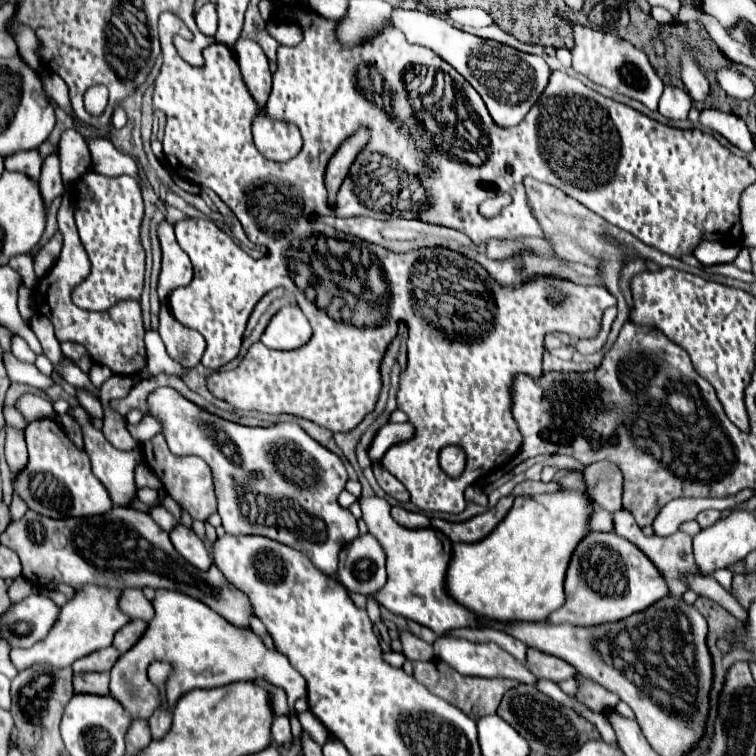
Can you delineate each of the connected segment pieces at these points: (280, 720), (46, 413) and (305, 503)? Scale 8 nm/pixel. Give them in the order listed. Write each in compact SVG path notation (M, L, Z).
M276 716L274 718L274 724L272 724L272 736L278 744L286 744L292 740L292 734L290 734L290 720L288 716Z
M22 394L16 402L16 410L24 416L26 422L32 422L38 418L56 418L52 402L36 394Z
M172 386L156 388L146 398L148 414L162 424L162 434L170 452L176 456L196 454L208 462L214 476L214 488L218 498L218 514L228 534L258 534L292 546L306 554L314 566L326 576L334 576L338 570L338 554L342 546L358 536L356 518L350 510L338 504L338 494L346 486L346 468L342 460L310 438L296 422L280 422L274 426L244 426L220 416L214 416L194 402L186 400Z

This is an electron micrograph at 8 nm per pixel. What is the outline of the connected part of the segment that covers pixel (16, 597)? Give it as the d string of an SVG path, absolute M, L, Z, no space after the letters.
M18 576L14 582L12 582L12 586L8 588L8 596L10 596L10 600L16 604L16 602L20 602L20 600L24 600L26 596L30 596L30 594L34 594L34 586L28 582L28 580L24 580L22 576Z

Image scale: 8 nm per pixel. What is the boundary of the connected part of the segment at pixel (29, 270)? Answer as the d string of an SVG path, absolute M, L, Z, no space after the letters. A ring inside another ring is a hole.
M20 254L20 256L14 256L10 260L10 266L22 276L22 282L24 282L24 286L28 290L32 290L34 284L36 284L36 274L34 274L34 266L32 264L34 264L34 260L32 260L30 254Z

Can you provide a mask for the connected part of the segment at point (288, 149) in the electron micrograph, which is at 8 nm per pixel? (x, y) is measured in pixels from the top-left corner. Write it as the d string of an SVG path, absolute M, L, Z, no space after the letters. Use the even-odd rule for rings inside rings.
M258 116L254 120L252 132L254 144L260 150L260 154L276 162L286 162L294 158L302 148L298 128L288 122L274 122L266 116Z

